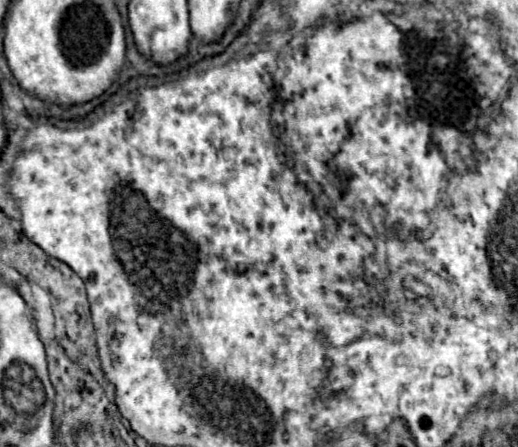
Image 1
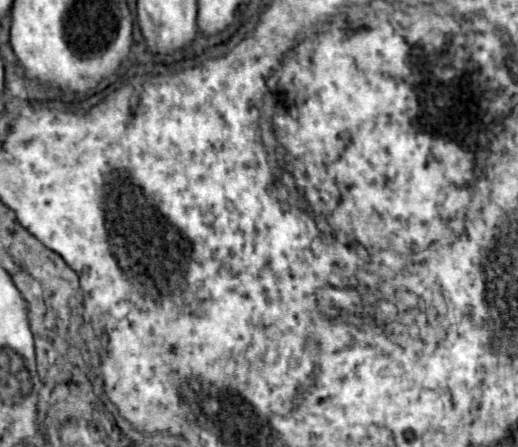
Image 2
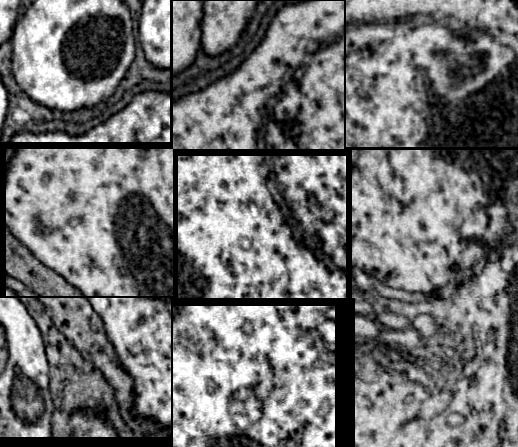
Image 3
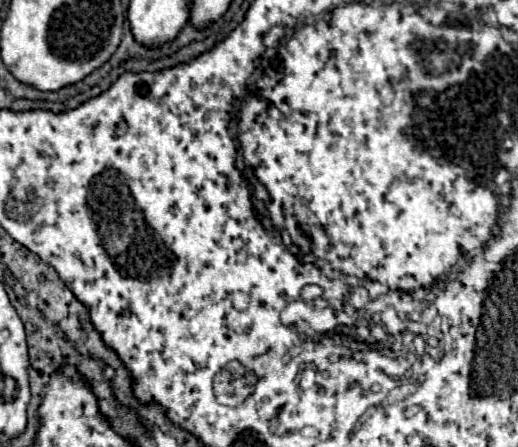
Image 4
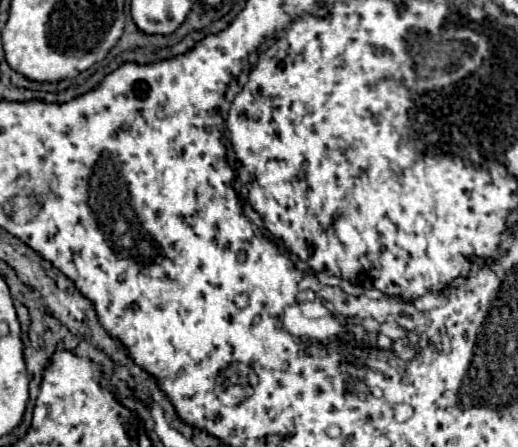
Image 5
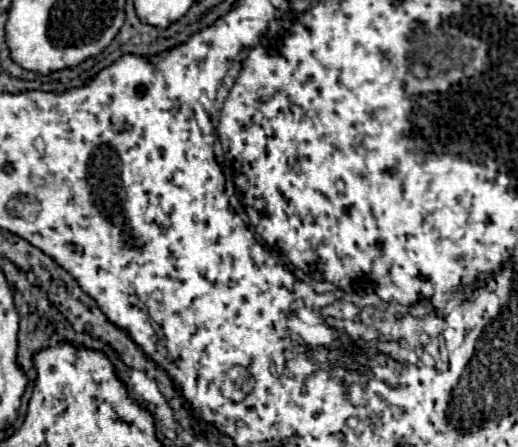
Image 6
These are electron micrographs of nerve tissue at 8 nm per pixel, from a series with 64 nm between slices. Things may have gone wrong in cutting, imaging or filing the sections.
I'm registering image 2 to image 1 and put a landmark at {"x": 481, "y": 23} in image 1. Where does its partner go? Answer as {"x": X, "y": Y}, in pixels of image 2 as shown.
{"x": 488, "y": 39}

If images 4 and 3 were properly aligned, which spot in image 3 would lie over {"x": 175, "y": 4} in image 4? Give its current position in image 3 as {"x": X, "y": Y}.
{"x": 188, "y": 22}

